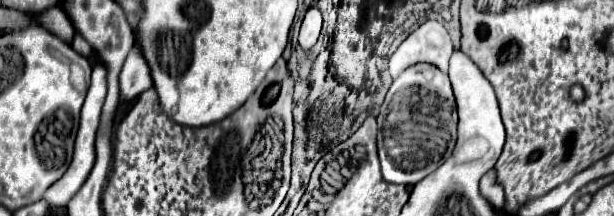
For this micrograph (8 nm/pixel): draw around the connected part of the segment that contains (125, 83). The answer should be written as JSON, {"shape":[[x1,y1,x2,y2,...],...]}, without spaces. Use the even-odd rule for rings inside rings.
{"shape":[[136,43,134,49,128,53,124,67,120,71,120,99,134,99,142,91,152,87,152,73,150,65,142,53,142,47]]}

